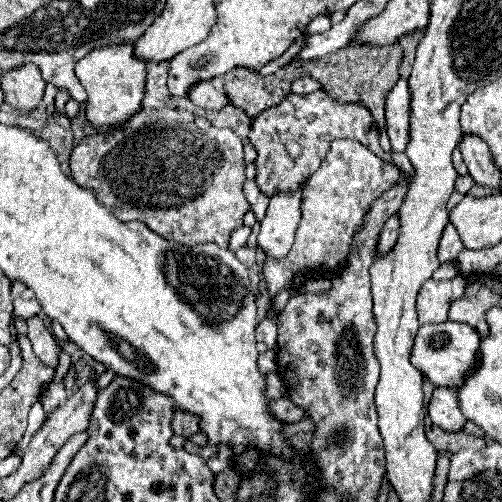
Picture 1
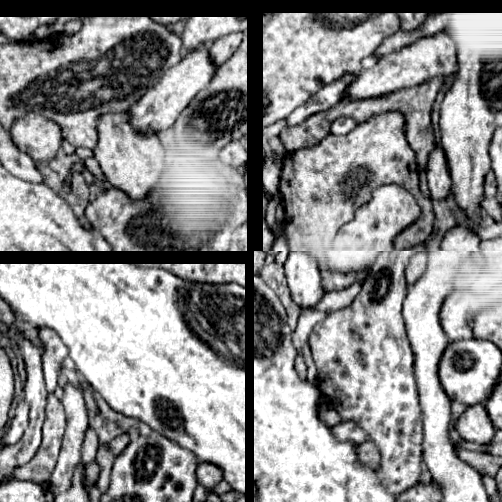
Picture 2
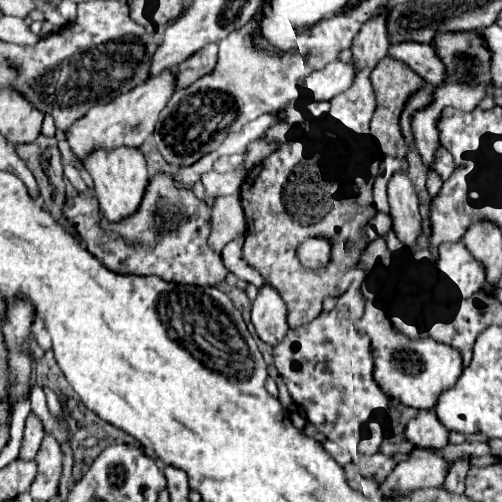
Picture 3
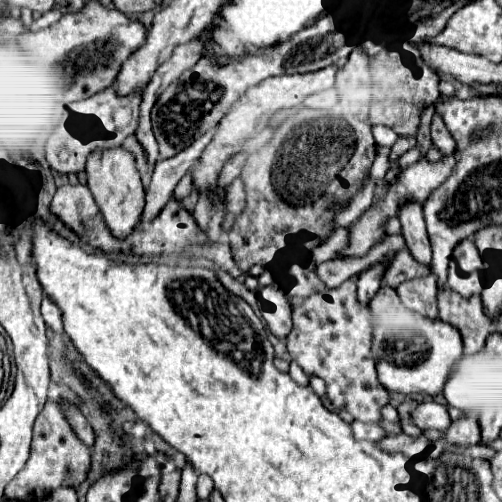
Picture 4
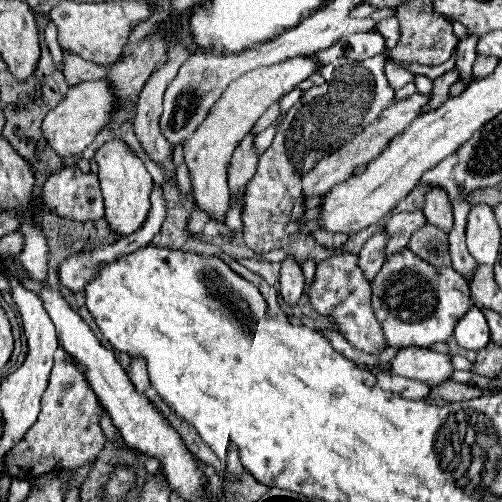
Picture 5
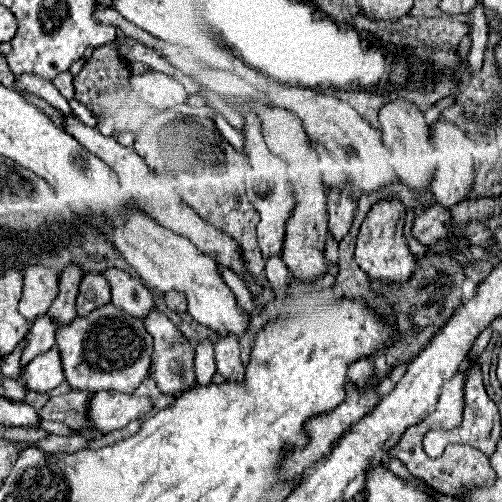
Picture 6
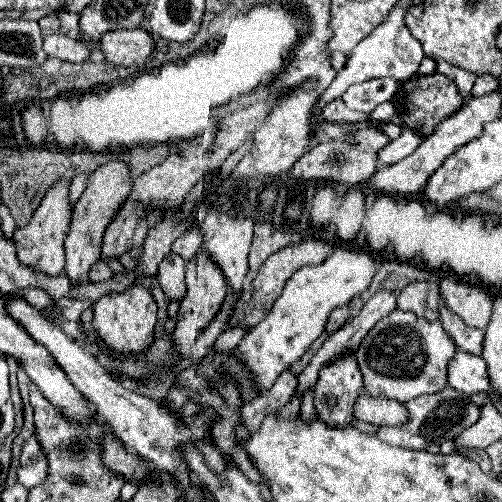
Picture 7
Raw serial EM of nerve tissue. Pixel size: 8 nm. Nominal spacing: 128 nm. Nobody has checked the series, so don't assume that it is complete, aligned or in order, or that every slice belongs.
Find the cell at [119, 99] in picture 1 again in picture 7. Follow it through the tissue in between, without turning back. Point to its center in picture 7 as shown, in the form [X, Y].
[126, 320]

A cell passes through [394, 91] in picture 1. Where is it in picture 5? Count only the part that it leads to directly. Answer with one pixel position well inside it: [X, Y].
[437, 209]

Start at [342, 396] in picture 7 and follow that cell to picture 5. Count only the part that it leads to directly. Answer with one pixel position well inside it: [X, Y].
[372, 256]

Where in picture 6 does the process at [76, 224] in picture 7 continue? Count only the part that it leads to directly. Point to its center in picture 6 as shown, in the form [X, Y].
[402, 130]

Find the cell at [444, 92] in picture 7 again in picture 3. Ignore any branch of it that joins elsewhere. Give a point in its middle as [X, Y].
[393, 82]

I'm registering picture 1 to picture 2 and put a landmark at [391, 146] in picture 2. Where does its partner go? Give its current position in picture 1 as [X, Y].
[356, 111]

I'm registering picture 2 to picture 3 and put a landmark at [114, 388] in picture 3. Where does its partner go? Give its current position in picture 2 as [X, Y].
[137, 388]

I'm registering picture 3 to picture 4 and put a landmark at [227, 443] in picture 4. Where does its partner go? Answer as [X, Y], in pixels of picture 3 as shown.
[214, 464]

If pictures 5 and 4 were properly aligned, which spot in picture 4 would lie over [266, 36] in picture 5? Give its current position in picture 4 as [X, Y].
[252, 61]

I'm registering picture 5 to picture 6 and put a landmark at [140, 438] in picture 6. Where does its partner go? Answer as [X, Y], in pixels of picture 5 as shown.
[369, 387]

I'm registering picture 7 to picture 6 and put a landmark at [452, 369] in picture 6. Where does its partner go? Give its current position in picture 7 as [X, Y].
[63, 411]

